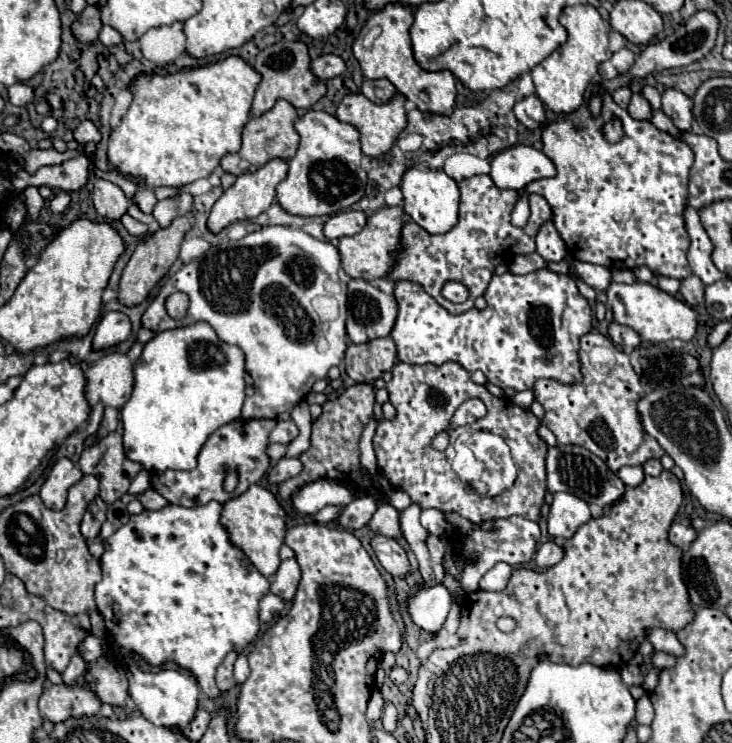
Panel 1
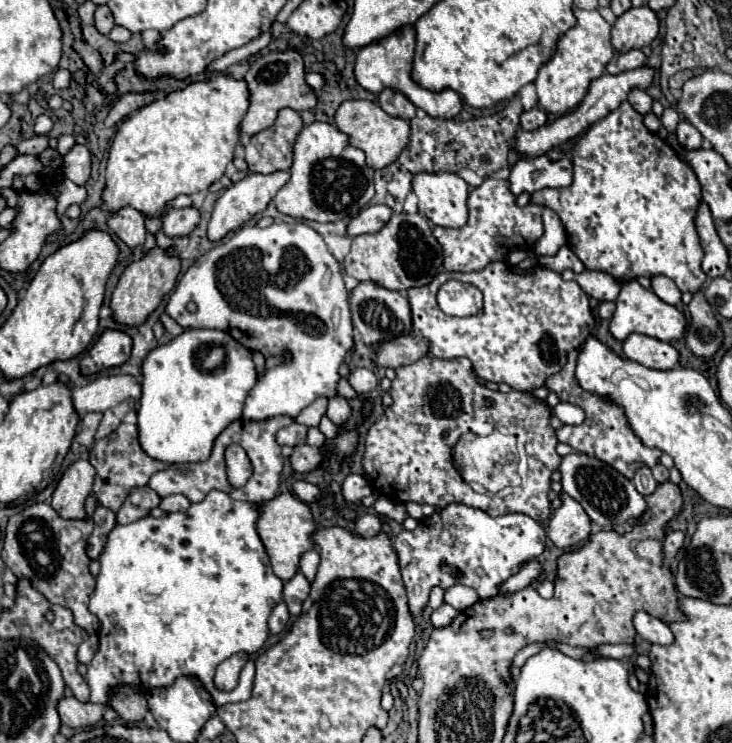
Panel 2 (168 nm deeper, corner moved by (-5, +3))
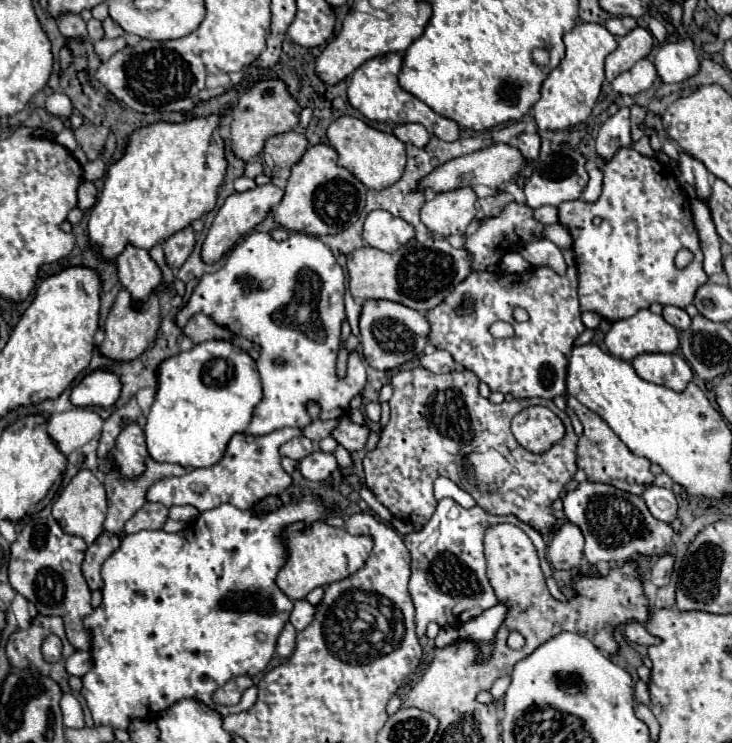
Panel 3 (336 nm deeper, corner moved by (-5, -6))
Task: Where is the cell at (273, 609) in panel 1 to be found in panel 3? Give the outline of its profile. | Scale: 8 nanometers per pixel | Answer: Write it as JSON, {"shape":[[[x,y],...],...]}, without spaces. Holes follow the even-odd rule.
{"shape":[[[287,622],[277,640],[277,654],[281,658],[287,658],[293,652],[293,648],[295,648],[295,628],[291,626],[291,622]]]}

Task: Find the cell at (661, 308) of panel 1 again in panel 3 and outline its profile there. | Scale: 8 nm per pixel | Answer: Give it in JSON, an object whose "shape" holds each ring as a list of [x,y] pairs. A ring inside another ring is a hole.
{"shape":[[[649,308],[613,322],[605,334],[605,346],[615,358],[633,360],[643,352],[675,352],[679,346],[677,328]]]}

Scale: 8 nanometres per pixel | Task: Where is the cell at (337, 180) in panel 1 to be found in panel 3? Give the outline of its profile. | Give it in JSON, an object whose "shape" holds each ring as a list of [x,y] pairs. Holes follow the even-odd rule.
{"shape":[[[315,144],[309,146],[303,158],[291,168],[285,196],[271,212],[275,222],[287,230],[313,236],[339,234],[359,220],[365,208],[367,192],[369,190],[363,182],[359,182],[347,168],[337,164],[337,150],[333,146]]]}

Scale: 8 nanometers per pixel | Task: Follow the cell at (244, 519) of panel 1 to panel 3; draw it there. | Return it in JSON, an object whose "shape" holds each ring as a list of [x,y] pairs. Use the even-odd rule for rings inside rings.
{"shape":[[[305,522],[289,524],[281,530],[281,538],[287,548],[287,562],[279,570],[275,582],[291,600],[305,598],[317,586],[327,586],[351,576],[373,550],[371,536],[353,536],[345,528],[335,528],[325,522],[313,522],[309,526]]]}

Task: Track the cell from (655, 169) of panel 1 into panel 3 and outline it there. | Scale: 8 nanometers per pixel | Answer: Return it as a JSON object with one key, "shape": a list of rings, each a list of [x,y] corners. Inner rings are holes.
{"shape":[[[619,148],[609,160],[597,158],[597,166],[603,172],[601,196],[595,202],[579,198],[561,202],[557,206],[559,224],[565,226],[573,236],[581,310],[597,312],[601,318],[615,322],[633,316],[641,308],[649,308],[653,302],[673,304],[679,308],[689,306],[695,298],[697,288],[707,282],[707,274],[703,270],[703,252],[699,248],[699,236],[687,194],[679,186],[671,168],[659,158],[645,158],[635,148]],[[683,246],[693,246],[695,258],[687,268],[677,270],[673,260]]]}

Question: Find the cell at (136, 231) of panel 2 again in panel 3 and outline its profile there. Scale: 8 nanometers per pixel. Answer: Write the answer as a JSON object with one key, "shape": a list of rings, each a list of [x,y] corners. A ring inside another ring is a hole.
{"shape":[[[127,244],[117,256],[117,268],[119,280],[131,292],[133,300],[145,300],[151,290],[161,288],[161,270],[145,248]]]}

